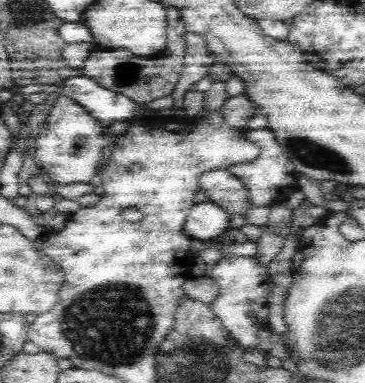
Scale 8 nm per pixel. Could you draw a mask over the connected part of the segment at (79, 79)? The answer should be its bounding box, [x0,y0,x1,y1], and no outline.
[61,75,146,123]

